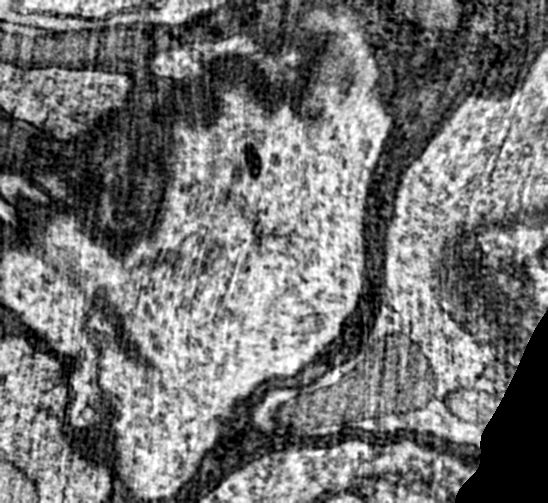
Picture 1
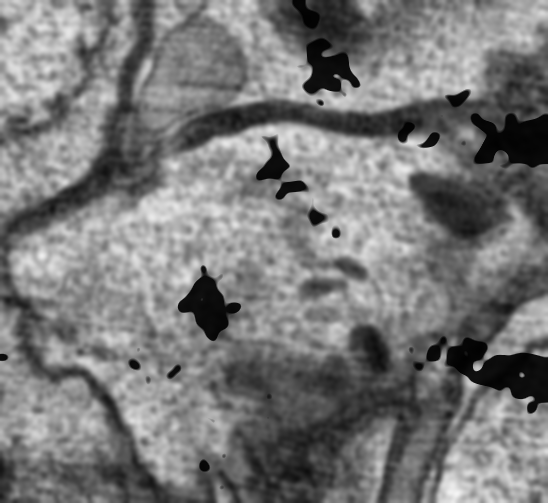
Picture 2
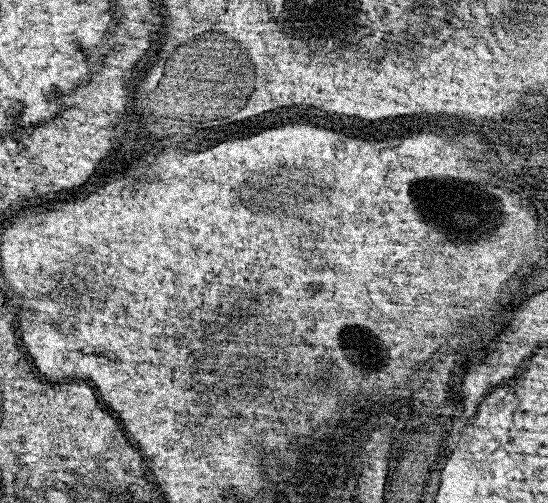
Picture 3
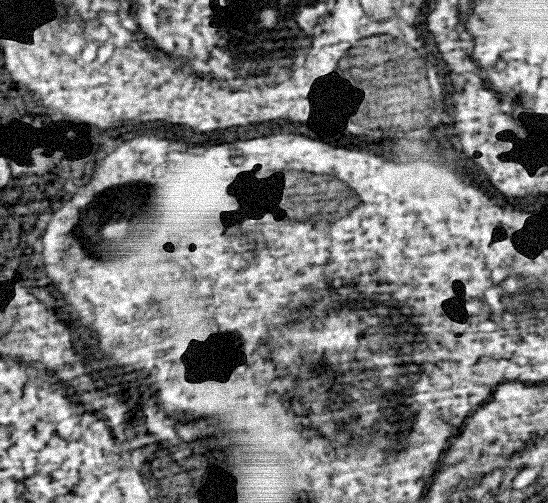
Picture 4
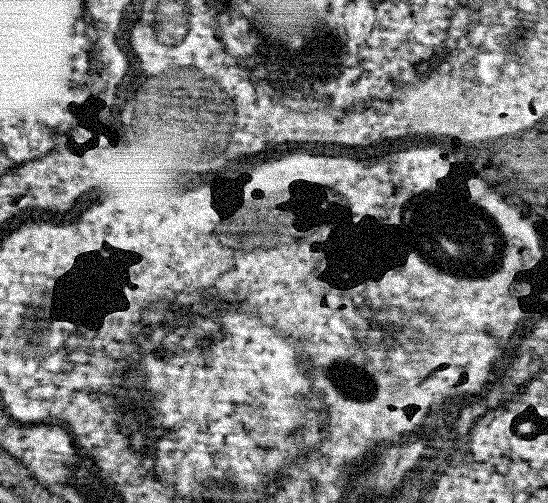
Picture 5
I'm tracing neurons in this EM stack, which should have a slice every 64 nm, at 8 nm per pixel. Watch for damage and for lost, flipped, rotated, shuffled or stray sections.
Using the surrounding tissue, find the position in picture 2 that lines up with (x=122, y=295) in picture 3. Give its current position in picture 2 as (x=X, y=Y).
(x=118, y=298)

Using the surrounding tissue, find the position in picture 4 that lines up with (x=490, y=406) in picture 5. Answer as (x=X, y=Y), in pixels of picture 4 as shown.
(x=89, y=405)

